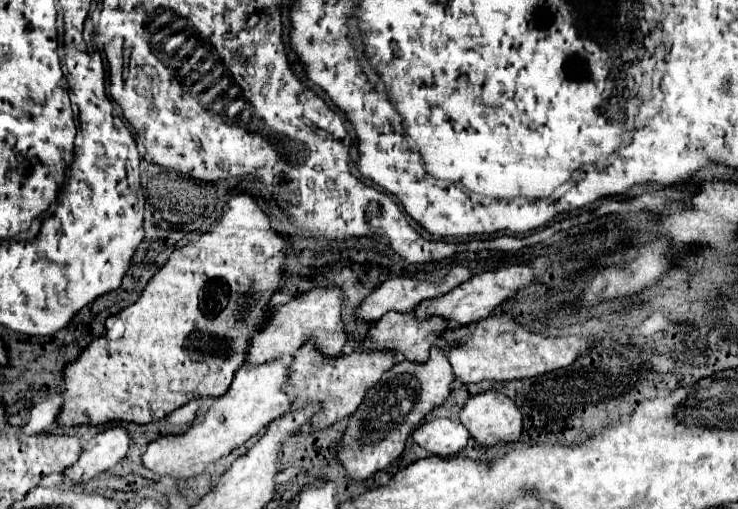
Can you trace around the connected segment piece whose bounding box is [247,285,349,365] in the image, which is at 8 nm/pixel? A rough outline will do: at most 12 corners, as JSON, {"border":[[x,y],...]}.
{"border":[[315,287],[275,309],[251,339],[259,365],[317,339],[327,355],[349,341],[343,291]]}

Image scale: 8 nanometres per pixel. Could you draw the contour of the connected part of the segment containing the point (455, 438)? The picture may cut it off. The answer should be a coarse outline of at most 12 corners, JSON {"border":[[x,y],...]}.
{"border":[[439,417],[415,429],[413,441],[453,457],[469,441],[459,419]]}

